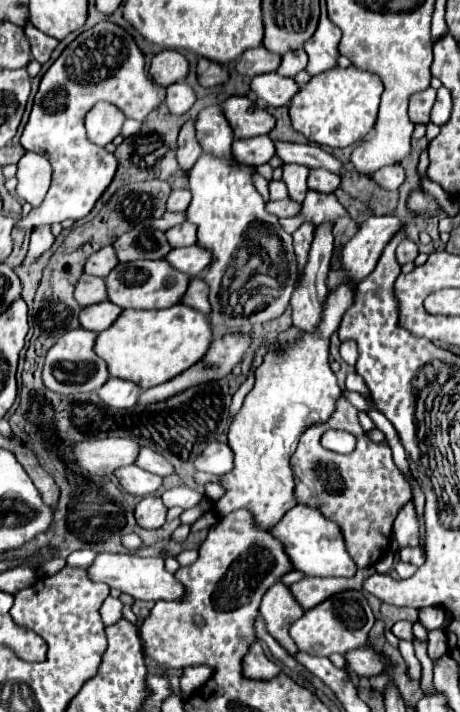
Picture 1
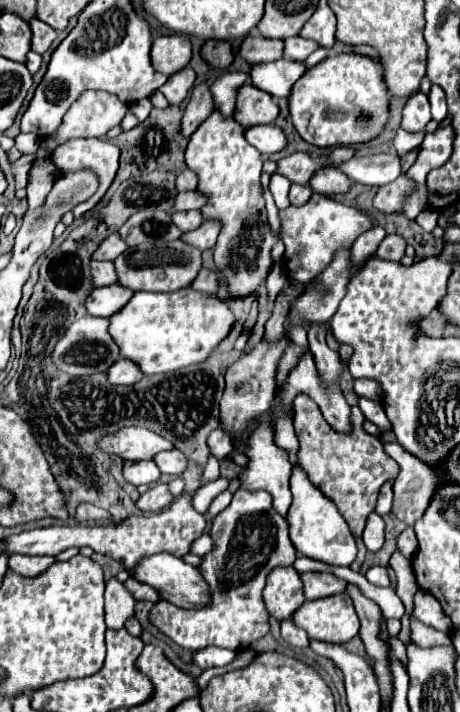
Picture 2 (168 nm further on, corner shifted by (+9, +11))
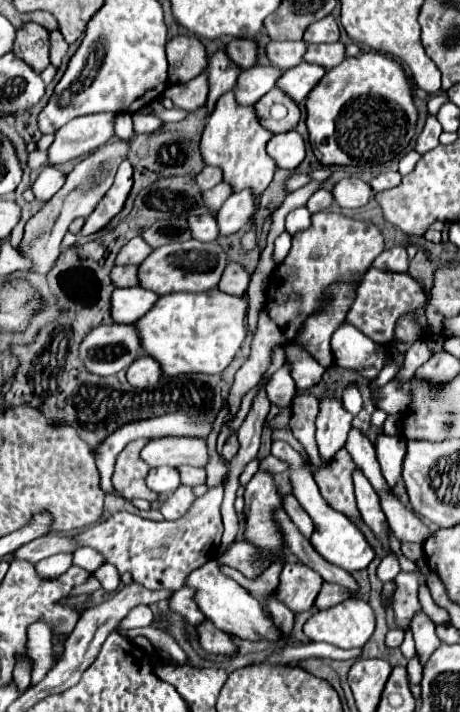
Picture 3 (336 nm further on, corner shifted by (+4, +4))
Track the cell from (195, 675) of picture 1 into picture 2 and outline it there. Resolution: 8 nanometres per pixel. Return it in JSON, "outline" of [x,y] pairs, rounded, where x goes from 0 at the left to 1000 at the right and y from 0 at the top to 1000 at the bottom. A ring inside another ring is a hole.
{"outline":[[[443,910],[443,913],[422,913],[422,916],[417,916],[422,933],[426,933],[430,938],[439,938],[439,941],[500,933],[509,924],[513,924],[509,916],[483,913],[483,910]]]}

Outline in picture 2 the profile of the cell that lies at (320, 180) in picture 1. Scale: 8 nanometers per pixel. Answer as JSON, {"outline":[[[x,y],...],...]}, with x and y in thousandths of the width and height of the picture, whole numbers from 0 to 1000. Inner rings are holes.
{"outline":[[[691,236],[691,239],[678,244],[678,253],[674,253],[670,258],[674,258],[674,264],[678,264],[683,270],[726,275],[726,272],[752,270],[765,256],[761,256],[757,247],[743,244],[739,239],[726,239],[726,236]]]}

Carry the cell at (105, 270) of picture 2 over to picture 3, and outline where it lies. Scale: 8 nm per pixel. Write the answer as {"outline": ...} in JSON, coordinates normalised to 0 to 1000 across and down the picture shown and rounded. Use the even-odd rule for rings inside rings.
{"outline":[[[276,372],[276,375],[250,375],[241,381],[241,392],[254,403],[289,403],[302,400],[298,392],[298,372]]]}

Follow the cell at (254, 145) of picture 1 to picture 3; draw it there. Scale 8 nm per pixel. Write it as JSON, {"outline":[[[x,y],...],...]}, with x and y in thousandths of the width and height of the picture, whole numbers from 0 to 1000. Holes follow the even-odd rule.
{"outline":[[[646,184],[593,190],[580,201],[580,215],[602,226],[611,237],[637,240],[663,223],[663,198]]]}

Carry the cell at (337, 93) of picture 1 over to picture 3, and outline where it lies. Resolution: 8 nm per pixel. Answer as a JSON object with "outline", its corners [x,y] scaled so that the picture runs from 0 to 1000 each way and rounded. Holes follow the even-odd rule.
{"outline":[[[807,72],[776,80],[754,80],[741,91],[707,103],[667,136],[663,173],[672,181],[676,209],[698,232],[811,235],[893,212],[907,187],[907,150],[898,145],[898,128],[876,94],[854,80]]]}

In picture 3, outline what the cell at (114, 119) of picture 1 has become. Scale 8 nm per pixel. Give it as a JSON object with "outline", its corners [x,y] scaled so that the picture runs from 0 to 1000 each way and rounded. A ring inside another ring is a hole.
{"outline":[[[207,159],[137,176],[107,206],[107,229],[146,229],[224,206],[246,192],[246,164],[246,159]]]}

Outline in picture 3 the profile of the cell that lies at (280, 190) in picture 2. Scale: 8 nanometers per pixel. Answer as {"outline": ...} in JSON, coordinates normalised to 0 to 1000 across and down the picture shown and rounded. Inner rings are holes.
{"outline":[[[650,291],[624,302],[624,324],[633,333],[650,324],[672,322],[672,316],[676,316],[676,299],[667,296],[667,291]]]}

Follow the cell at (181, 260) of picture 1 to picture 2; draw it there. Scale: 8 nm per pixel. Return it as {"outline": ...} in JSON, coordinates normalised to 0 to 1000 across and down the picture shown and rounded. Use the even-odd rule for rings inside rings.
{"outline":[[[439,312],[435,320],[396,329],[396,337],[409,337],[409,343],[417,343],[443,354],[443,351],[465,348],[470,334],[474,334],[474,323],[478,323],[474,312]]]}

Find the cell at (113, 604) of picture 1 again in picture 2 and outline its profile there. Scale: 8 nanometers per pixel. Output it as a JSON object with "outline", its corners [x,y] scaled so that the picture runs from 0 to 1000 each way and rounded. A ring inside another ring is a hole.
{"outline":[[[248,812],[230,817],[226,840],[230,840],[230,879],[235,882],[265,882],[270,874],[291,862],[296,843],[270,826],[270,820]]]}

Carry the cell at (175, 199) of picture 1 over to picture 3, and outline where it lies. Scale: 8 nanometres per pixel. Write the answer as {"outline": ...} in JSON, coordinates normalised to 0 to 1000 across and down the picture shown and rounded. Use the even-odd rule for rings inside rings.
{"outline":[[[446,235],[424,251],[428,251],[428,260],[437,263],[437,268],[450,268],[450,265],[459,265],[485,254],[476,235]]]}

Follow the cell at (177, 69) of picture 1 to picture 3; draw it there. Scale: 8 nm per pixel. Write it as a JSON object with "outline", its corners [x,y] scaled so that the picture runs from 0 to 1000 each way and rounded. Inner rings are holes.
{"outline":[[[389,49],[363,60],[367,114],[407,117],[450,94],[450,74],[424,49]]]}

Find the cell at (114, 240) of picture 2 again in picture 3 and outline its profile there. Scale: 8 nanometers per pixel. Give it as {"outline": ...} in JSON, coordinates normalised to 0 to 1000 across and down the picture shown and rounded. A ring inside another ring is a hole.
{"outline":[[[289,333],[254,358],[254,372],[307,372],[324,358],[328,358],[328,347],[307,336],[307,333]]]}

